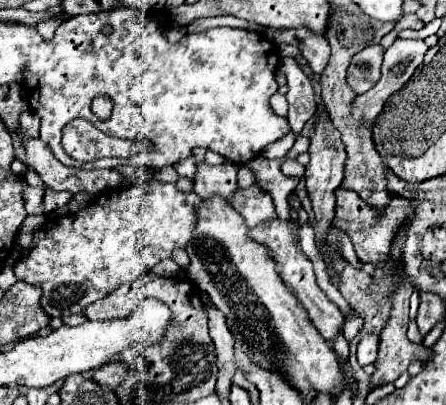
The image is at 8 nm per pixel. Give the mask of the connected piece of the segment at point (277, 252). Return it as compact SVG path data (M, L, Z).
M272 220L272 222L266 222L262 224L260 228L252 228L250 230L250 238L254 238L256 242L264 244L268 250L270 250L270 256L274 258L274 262L278 264L280 268L280 276L282 280L286 282L286 286L290 286L296 294L296 298L302 302L302 306L308 310L308 318L312 320L312 324L316 326L316 330L322 334L324 340L332 342L340 332L342 332L342 326L346 322L346 316L342 314L342 310L330 302L326 298L326 294L320 290L320 286L316 284L316 276L314 276L314 270L312 270L312 262L306 258L306 254L296 246L290 230L288 230L288 224L284 220Z

